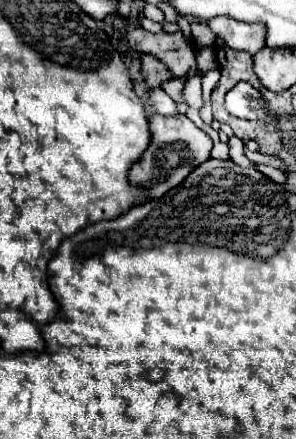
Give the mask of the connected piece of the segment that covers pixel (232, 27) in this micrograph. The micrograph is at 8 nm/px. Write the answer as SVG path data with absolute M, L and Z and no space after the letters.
M218 17L218 19L210 19L208 27L230 49L246 51L250 55L264 49L262 45L262 37L266 35L264 25L246 25L242 21L228 21L226 17Z

